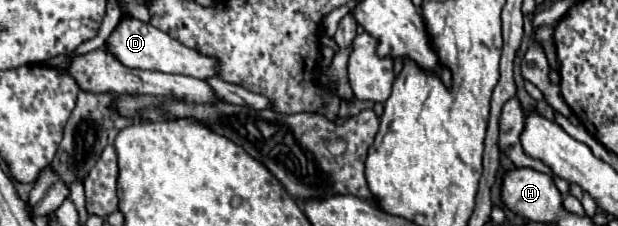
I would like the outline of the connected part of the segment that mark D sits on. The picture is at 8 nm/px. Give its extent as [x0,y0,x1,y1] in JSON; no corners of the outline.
[106,16,216,78]

